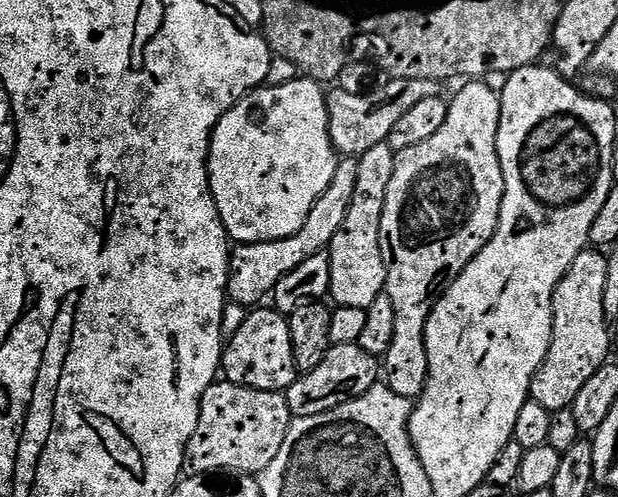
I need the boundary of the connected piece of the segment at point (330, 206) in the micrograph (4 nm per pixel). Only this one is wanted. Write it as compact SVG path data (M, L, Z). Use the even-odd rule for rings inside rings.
M341 156L336 163L334 179L330 179L330 187L317 199L306 223L294 235L277 241L263 241L249 245L237 244L231 250L228 262L228 295L233 302L245 307L256 307L264 296L275 294L276 285L294 267L306 263L310 255L325 252L331 246L334 235L342 227L346 219L346 211L350 209L350 199L354 197L354 186L358 183L358 160L355 157Z

